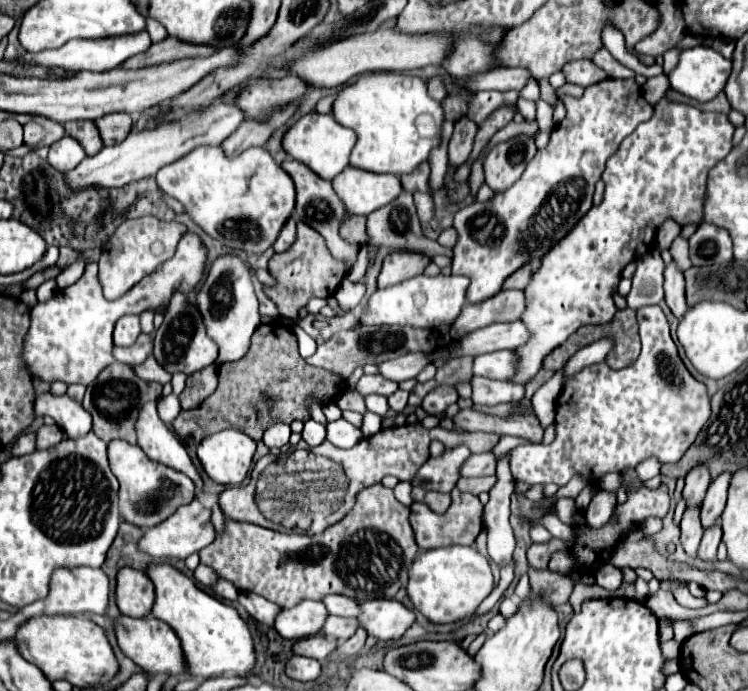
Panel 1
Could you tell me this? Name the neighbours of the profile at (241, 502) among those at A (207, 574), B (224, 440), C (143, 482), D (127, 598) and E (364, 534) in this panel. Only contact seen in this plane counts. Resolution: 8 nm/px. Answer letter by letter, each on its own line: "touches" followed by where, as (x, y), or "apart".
A: apart
B: touches (234, 484)
C: apart
D: apart
E: touches (256, 524)

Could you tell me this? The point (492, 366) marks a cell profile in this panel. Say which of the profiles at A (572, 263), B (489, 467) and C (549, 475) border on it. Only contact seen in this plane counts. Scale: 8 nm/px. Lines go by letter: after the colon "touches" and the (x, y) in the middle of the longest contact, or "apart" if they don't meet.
A: touches (517, 363)
B: apart
C: apart

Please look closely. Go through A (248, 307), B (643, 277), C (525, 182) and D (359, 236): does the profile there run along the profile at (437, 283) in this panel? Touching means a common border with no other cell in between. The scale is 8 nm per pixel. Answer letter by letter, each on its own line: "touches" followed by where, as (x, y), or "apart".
A: apart
B: apart
C: touches (468, 284)
D: apart

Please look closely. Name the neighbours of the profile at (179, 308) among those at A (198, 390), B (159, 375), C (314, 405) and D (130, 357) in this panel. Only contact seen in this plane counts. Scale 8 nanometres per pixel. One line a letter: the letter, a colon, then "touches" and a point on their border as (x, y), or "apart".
A: touches (201, 369)
B: touches (161, 363)
C: apart
D: touches (152, 343)

